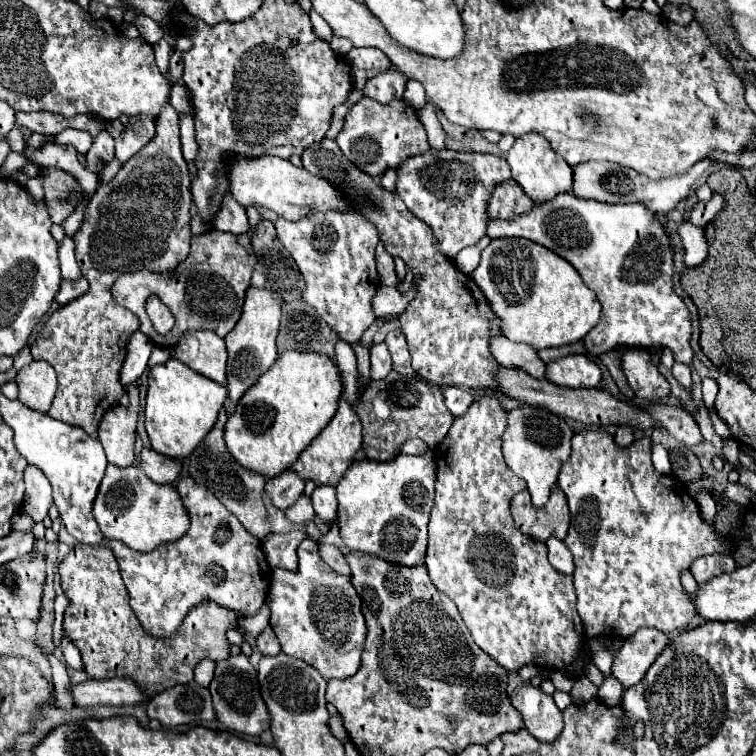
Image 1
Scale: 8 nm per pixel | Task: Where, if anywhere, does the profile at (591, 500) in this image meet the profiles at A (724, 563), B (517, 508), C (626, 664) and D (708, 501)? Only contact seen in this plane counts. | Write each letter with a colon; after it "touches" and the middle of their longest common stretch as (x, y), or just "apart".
A: touches (709, 554)
B: touches (568, 508)
C: touches (648, 627)
D: touches (701, 515)

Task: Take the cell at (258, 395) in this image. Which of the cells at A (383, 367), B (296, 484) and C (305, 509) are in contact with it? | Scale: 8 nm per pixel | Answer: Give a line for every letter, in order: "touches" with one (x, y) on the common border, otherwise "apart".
A: apart
B: touches (278, 474)
C: apart

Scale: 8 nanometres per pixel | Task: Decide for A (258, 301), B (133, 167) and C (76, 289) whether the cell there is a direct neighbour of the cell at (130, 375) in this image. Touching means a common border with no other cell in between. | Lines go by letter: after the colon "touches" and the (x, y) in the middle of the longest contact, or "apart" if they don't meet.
A: apart
B: touches (124, 359)
C: apart

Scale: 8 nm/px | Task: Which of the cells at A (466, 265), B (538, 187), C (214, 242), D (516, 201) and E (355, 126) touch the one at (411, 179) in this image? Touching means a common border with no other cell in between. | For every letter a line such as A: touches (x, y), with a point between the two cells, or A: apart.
A: touches (468, 246)
B: touches (508, 165)
C: apart
D: touches (491, 195)
E: touches (412, 155)

